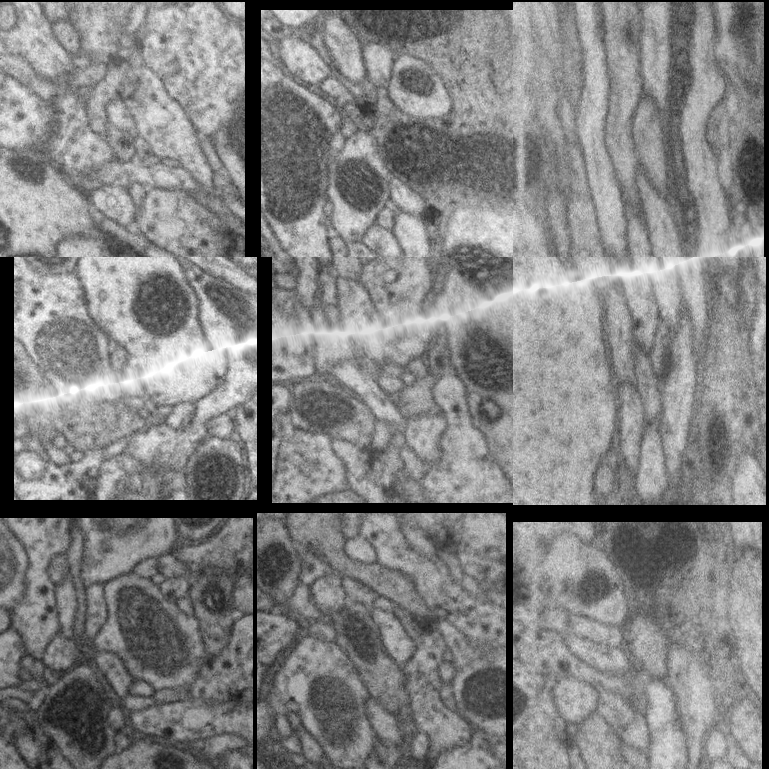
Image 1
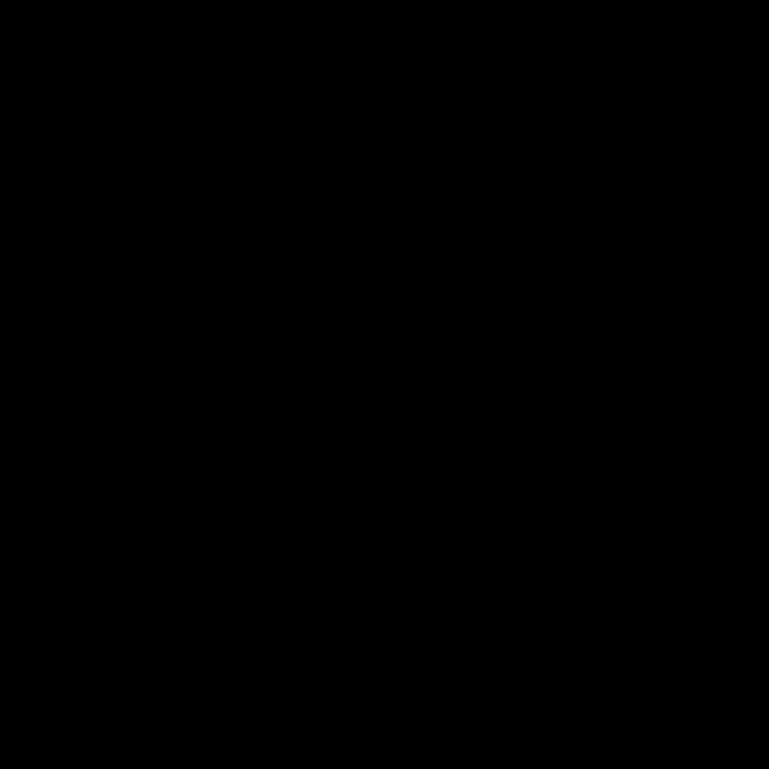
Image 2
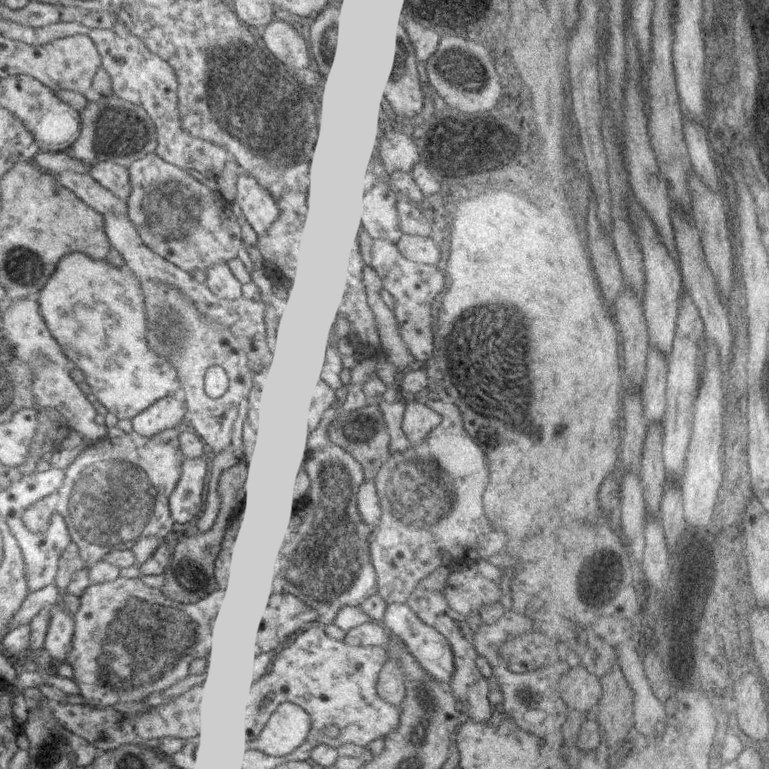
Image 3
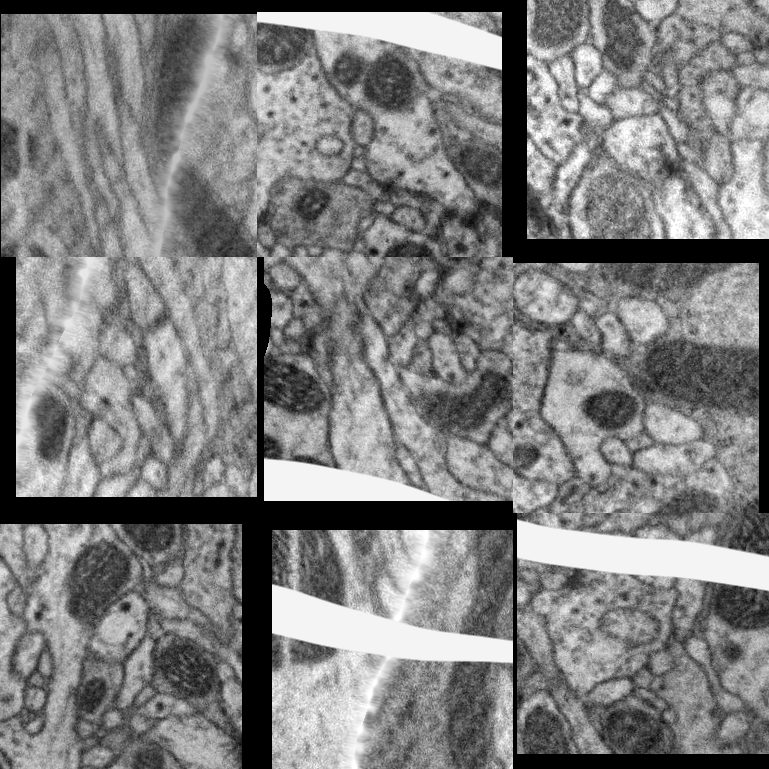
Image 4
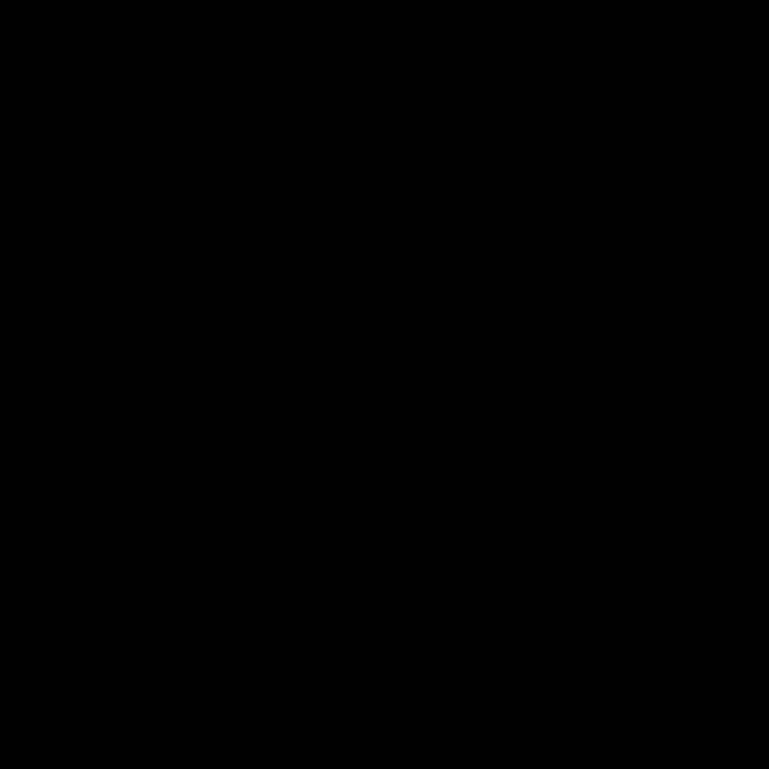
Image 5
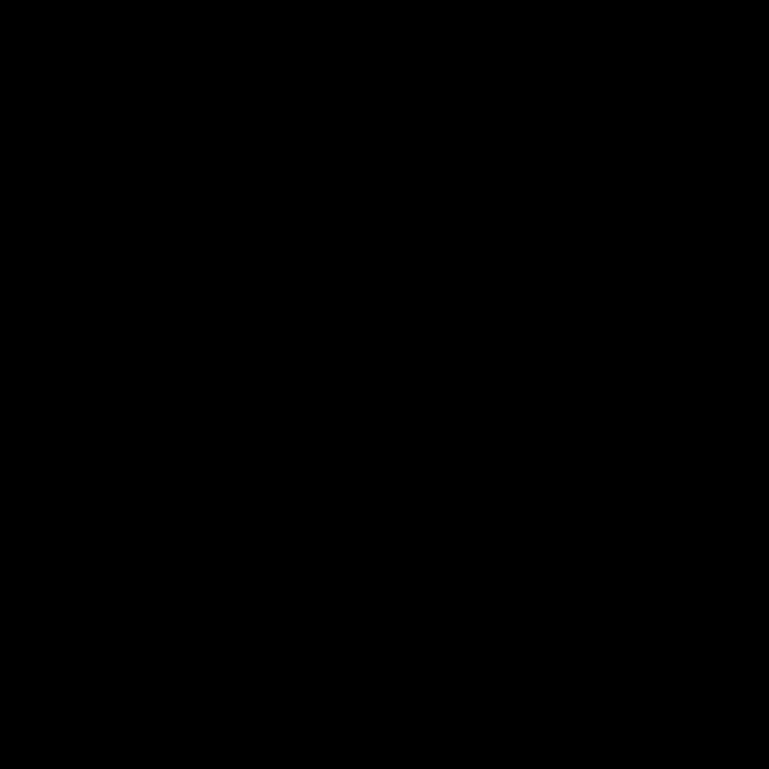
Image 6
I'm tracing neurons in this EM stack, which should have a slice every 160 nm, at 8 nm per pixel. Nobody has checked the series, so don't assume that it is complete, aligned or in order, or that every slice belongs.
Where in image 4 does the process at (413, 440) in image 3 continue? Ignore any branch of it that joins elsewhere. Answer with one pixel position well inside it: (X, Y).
(653, 8)

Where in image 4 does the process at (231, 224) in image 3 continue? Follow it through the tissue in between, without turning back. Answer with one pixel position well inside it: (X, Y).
(474, 465)

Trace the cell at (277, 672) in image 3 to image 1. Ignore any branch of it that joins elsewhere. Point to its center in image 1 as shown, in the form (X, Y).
(318, 681)

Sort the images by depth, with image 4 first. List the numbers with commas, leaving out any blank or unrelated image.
4, 1, 3

